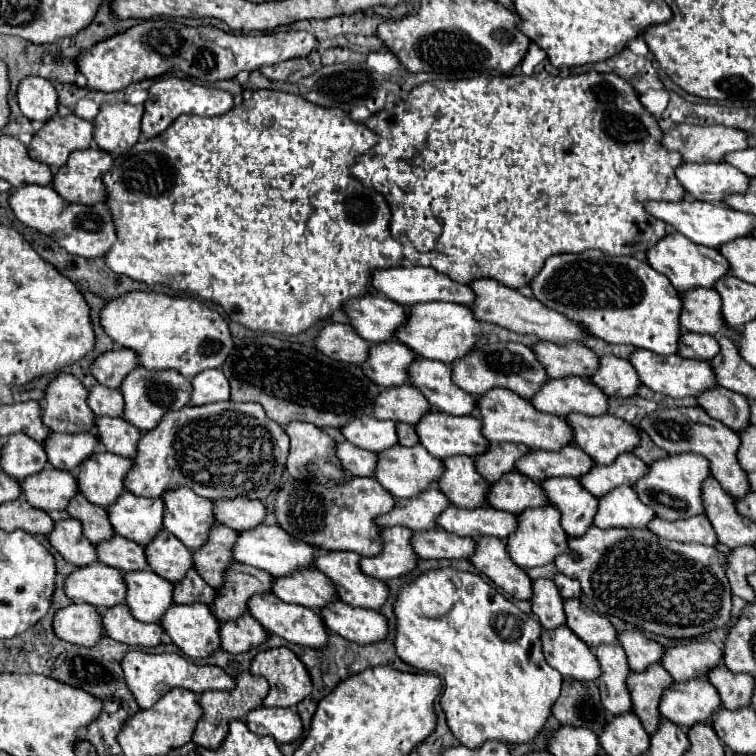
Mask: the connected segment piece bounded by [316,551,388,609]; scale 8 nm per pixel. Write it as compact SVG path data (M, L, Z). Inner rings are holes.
M320 551L316 569L334 583L340 601L354 607L380 609L388 597L388 587L384 581L360 573L358 561L360 555L350 551Z

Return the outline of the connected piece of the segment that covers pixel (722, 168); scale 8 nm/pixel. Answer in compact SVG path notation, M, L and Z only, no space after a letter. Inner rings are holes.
M682 163L676 167L676 177L690 197L706 203L720 203L732 193L746 191L750 181L728 163Z

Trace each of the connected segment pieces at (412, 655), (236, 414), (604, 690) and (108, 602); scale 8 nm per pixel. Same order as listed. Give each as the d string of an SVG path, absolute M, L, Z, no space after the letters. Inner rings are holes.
M452 567L430 569L416 579L402 583L396 603L396 655L422 671L434 673L444 681L440 707L452 735L466 747L476 749L488 739L506 743L532 741L544 727L550 705L562 689L562 675L552 669L540 647L540 631L536 619L522 613L514 603L504 599L480 575L456 571Z
M208 403L164 415L164 421L142 433L132 469L124 477L126 491L140 497L162 497L170 487L186 485L210 501L246 495L264 499L282 483L290 439L284 429L266 417L258 403Z
M598 645L594 649L598 665L602 669L602 677L598 683L602 705L612 715L622 715L632 711L630 693L626 687L626 677L630 673L628 661L624 657L624 649L620 645Z
M94 561L92 565L74 569L64 579L64 593L74 603L88 603L104 609L124 601L126 585L122 581L122 571Z

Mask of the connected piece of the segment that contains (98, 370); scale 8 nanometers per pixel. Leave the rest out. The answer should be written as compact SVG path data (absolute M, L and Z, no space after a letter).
M112 349L102 353L100 357L94 359L94 363L90 365L90 373L96 377L96 381L104 387L110 389L118 389L120 383L124 381L124 377L130 373L132 367L138 367L136 361L136 353L132 349Z

